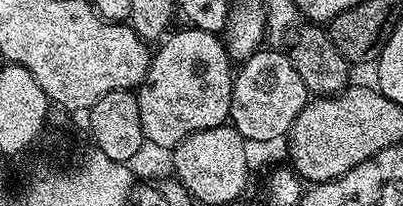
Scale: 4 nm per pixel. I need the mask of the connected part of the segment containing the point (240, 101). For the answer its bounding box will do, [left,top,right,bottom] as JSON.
[229,49,311,144]

